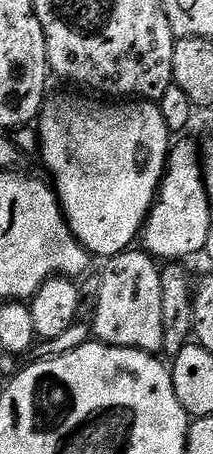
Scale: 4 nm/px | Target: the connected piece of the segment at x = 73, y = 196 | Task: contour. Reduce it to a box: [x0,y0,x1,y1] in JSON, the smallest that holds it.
[36,95,172,260]

